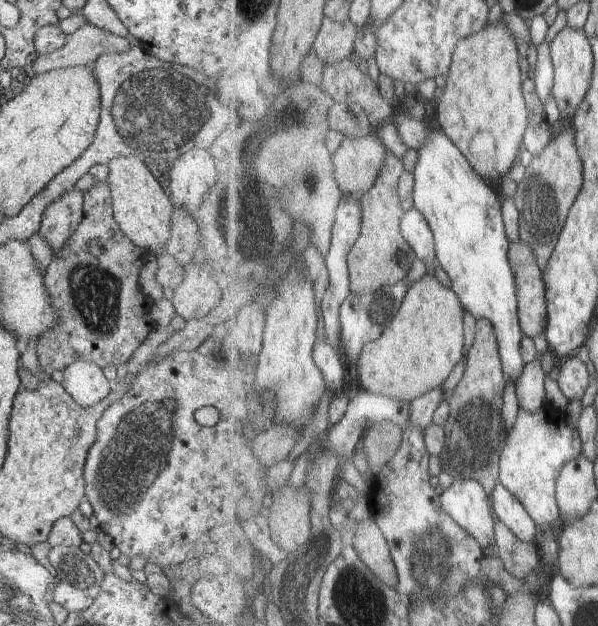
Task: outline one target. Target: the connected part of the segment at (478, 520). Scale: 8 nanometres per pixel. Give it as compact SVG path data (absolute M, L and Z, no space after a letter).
M476 479L456 480L442 495L441 505L443 509L450 513L463 527L466 527L483 545L489 549L491 545L497 546L497 520L493 515L493 505L491 505L491 495L487 493L484 483Z

